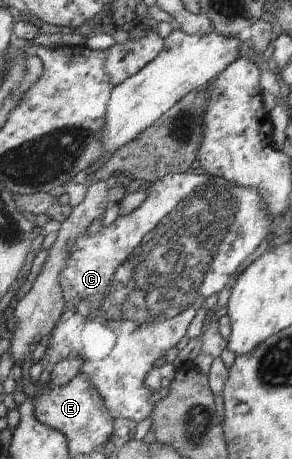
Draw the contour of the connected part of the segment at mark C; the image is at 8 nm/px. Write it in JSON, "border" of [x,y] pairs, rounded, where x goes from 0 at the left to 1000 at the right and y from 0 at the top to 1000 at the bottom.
{"border":[[[705,373],[695,379],[668,379],[640,375],[634,379],[568,381],[558,390],[534,394],[510,412],[510,425],[455,464],[435,471],[408,471],[363,497],[305,512],[298,505],[284,510],[257,527],[253,549],[240,560],[233,580],[212,590],[205,601],[209,621],[219,634],[226,671],[216,691],[202,695],[195,708],[168,736],[168,752],[144,782],[147,800],[168,795],[168,808],[229,776],[271,776],[284,780],[281,810],[301,817],[301,824],[339,847],[353,869],[363,874],[366,887],[377,891],[390,911],[452,913],[476,922],[486,913],[517,906],[534,878],[551,869],[555,856],[534,847],[510,847],[497,839],[500,817],[538,795],[545,782],[558,782],[572,773],[579,760],[592,760],[599,752],[613,752],[613,743],[640,730],[640,717],[675,682],[675,673],[702,660],[702,651],[729,638],[750,638],[777,621],[777,612],[791,608],[798,595],[812,595],[812,586],[839,573],[839,564],[860,560],[873,538],[887,534],[887,525],[901,525],[914,508],[914,468],[908,468],[908,444],[890,420],[860,405],[829,405],[805,397],[784,394],[777,388],[723,381]]]}

